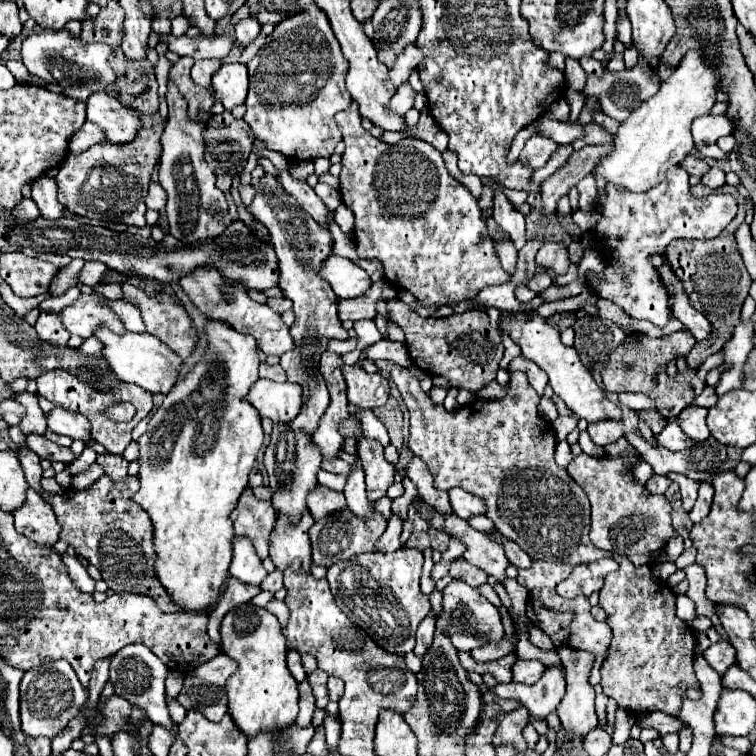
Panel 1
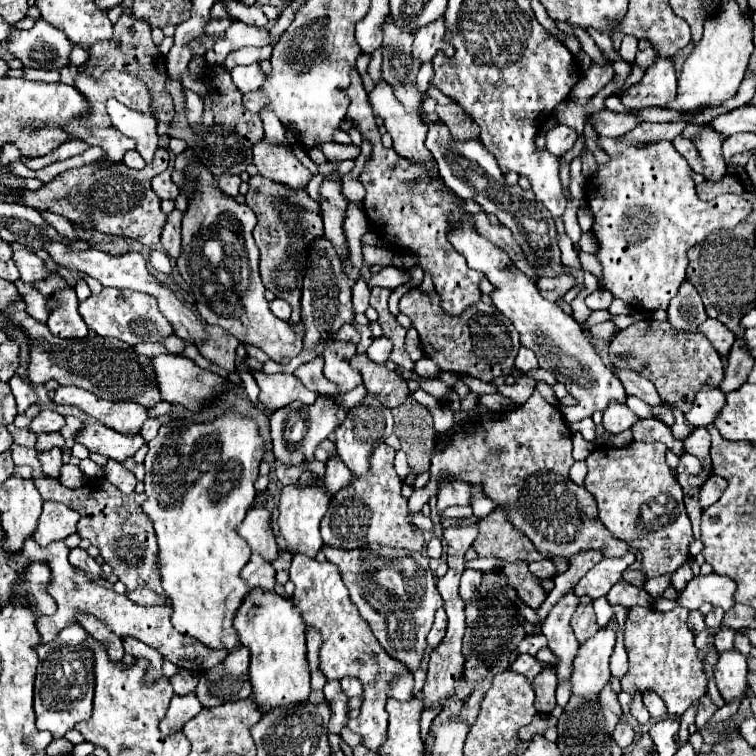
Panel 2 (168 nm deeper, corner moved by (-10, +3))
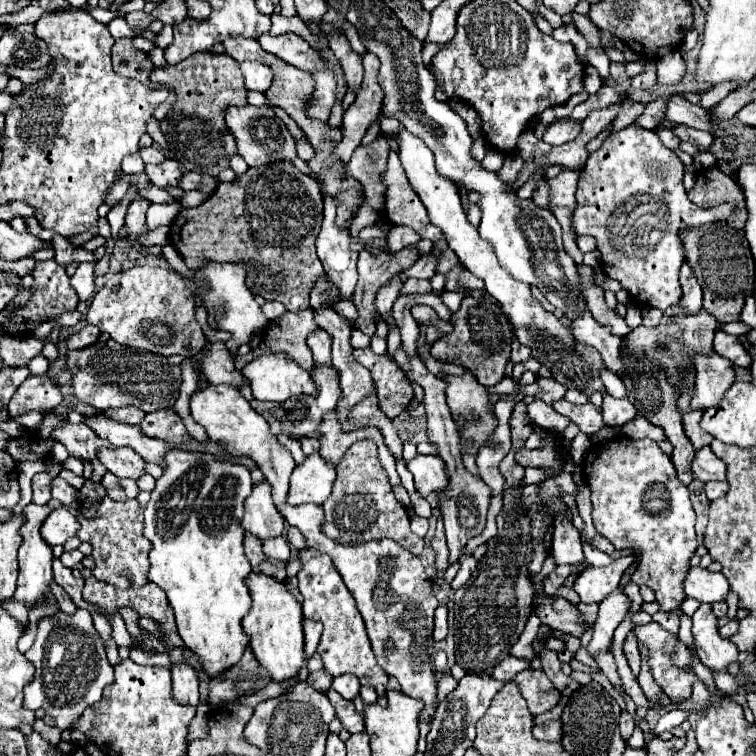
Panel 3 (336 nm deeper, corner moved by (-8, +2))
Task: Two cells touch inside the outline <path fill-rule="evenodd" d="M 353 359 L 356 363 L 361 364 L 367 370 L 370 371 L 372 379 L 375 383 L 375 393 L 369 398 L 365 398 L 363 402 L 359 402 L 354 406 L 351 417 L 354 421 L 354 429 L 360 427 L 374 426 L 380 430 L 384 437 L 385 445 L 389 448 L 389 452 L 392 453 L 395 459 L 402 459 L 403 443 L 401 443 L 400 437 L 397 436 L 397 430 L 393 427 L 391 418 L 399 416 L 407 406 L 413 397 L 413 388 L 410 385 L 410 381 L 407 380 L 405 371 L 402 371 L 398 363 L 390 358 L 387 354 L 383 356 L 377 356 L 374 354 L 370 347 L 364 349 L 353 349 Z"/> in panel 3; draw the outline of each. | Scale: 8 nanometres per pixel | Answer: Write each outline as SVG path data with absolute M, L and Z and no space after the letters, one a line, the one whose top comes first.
M370 347L353 349L353 359L370 371L383 414L390 419L399 416L413 397L413 388L405 371L387 354L377 356Z
M376 393L369 398L365 398L363 402L359 402L354 406L351 413L352 421L354 421L354 429L360 427L374 426L380 430L384 437L385 445L389 448L395 459L402 459L403 443L397 436L397 430L393 427L391 419L386 417L379 408Z

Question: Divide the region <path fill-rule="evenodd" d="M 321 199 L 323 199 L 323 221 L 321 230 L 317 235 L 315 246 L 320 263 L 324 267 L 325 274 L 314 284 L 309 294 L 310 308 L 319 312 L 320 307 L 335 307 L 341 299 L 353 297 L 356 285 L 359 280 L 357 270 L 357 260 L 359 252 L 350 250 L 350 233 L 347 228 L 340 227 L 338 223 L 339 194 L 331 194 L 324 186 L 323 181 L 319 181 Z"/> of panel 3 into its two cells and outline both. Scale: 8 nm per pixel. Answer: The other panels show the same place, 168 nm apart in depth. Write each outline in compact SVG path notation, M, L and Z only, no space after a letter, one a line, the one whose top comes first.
M319 181L321 199L323 199L323 221L321 230L317 235L315 246L320 263L324 267L329 280L338 285L340 289L340 299L353 297L356 285L359 280L357 270L357 260L359 252L350 250L350 233L347 228L340 227L338 223L339 194L331 194L324 186L323 181Z
M325 273L323 276L314 284L309 294L310 308L312 311L319 312L320 307L329 306L335 307L335 304L341 302L340 289L338 285L329 280L328 275Z

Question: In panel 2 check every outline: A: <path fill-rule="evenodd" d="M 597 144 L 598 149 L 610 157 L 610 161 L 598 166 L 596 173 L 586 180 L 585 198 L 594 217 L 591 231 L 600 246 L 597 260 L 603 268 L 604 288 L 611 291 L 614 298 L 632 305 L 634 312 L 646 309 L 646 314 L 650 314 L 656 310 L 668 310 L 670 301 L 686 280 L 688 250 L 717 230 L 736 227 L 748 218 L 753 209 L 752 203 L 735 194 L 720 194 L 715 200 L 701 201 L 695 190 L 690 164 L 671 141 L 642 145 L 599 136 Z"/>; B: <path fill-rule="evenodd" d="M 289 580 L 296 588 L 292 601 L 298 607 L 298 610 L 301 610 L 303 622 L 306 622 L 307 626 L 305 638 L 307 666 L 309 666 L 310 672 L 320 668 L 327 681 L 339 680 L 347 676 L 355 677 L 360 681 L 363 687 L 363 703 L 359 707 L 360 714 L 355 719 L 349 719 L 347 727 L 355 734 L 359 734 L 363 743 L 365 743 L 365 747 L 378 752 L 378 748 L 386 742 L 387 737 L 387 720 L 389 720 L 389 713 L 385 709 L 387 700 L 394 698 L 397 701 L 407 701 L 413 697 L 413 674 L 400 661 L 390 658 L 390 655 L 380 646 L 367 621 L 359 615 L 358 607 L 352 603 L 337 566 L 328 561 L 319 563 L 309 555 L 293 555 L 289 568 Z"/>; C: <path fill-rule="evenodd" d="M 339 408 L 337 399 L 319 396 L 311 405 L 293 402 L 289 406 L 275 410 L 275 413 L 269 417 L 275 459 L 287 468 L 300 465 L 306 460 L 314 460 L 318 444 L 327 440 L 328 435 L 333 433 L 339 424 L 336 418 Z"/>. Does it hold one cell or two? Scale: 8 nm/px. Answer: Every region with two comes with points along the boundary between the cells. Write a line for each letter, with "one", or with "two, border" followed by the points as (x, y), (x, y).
A: one
B: two, border (307, 628), (314, 627), (322, 639), (318, 654), (319, 667)
C: one

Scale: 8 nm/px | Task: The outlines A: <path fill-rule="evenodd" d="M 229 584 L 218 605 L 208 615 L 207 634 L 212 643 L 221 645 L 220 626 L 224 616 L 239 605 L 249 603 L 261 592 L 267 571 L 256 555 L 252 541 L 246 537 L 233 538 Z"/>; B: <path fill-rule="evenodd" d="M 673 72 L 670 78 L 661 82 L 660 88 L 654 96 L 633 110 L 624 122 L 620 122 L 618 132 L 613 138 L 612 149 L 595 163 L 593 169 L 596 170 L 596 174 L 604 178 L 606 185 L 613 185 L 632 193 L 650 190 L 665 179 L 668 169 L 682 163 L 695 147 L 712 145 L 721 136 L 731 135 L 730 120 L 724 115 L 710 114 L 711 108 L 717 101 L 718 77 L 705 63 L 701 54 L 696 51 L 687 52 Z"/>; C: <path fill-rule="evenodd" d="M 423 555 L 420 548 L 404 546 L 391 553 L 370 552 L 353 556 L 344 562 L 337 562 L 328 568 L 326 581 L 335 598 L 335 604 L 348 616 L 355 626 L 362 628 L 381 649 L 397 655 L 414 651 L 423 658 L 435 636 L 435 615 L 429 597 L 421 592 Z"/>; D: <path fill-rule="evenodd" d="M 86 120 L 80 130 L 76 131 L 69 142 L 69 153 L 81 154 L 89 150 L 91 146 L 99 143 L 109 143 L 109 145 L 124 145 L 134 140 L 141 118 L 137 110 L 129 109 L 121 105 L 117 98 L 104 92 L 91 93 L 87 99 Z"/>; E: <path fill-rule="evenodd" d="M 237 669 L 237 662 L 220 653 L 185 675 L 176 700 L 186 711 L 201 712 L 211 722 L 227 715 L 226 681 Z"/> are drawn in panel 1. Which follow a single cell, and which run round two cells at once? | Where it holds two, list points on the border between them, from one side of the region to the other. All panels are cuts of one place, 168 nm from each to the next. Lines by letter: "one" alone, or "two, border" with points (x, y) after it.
A: two, border (229, 577), (236, 577), (241, 582), (260, 587)
B: two, border (709, 113), (699, 115), (691, 124), (690, 132), (695, 146)
C: two, border (431, 614), (417, 626), (413, 650)
D: two, border (87, 121), (92, 121), (104, 131), (103, 142)
E: one

